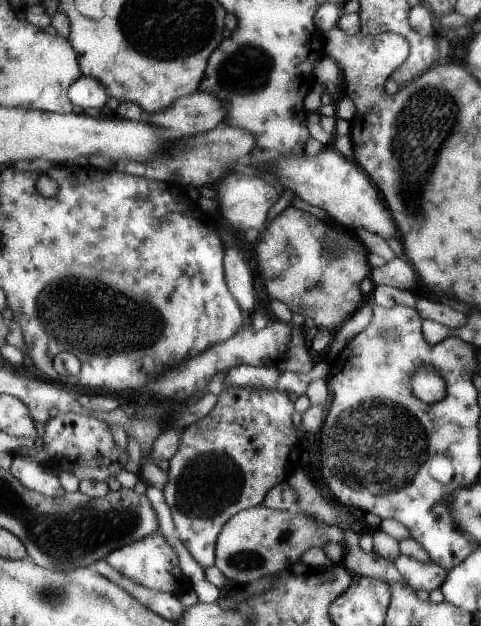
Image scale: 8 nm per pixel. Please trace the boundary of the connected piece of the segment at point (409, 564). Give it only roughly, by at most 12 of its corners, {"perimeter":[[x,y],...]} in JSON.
{"perimeter":[[404,554],[395,564],[416,590],[441,589],[449,572]]}

